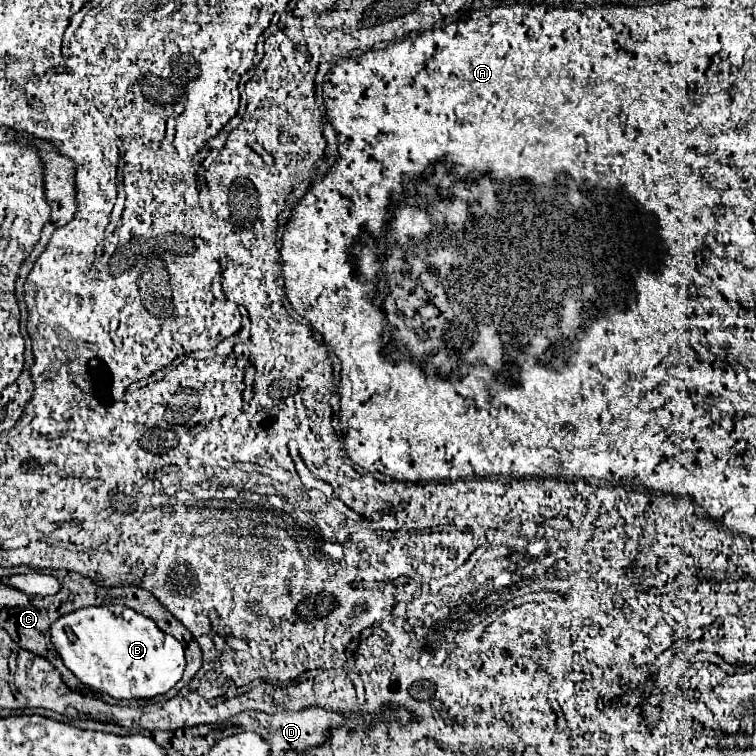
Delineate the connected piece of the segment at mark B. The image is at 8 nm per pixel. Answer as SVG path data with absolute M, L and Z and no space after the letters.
M89 606L69 612L51 624L49 634L63 664L77 676L79 682L119 700L153 698L164 694L165 690L171 690L181 680L185 670L183 646L173 636L161 632L153 620L137 614L127 606Z

